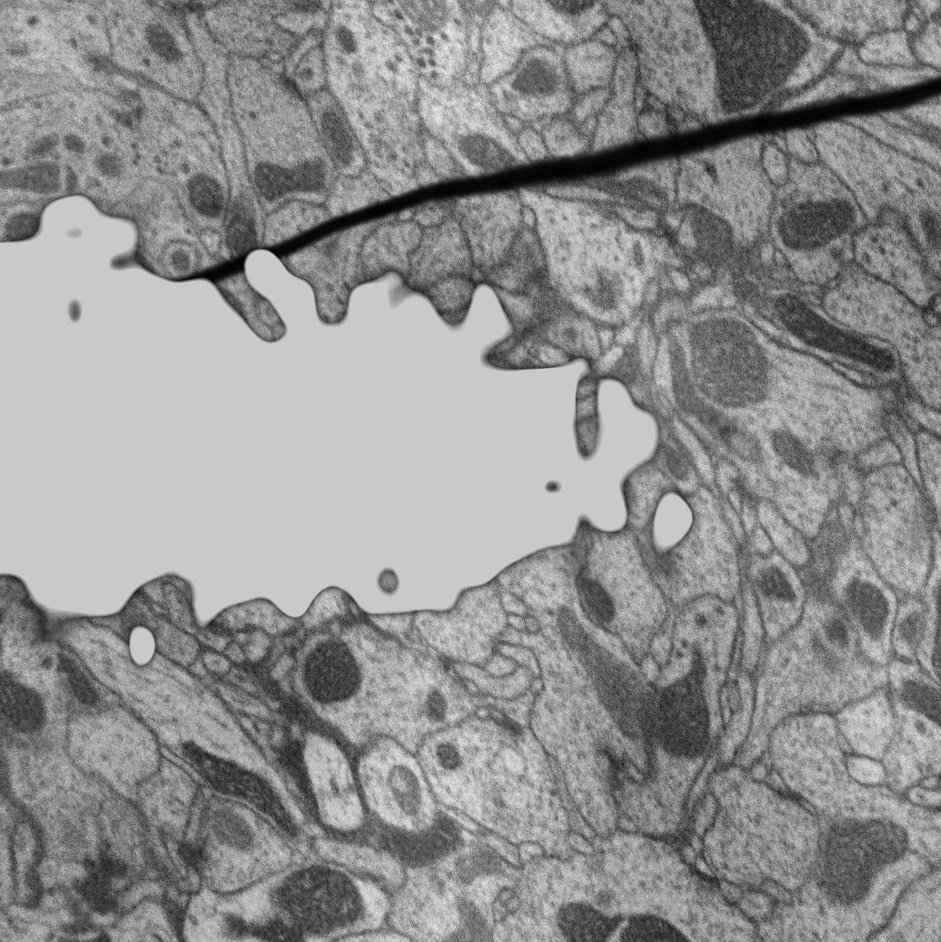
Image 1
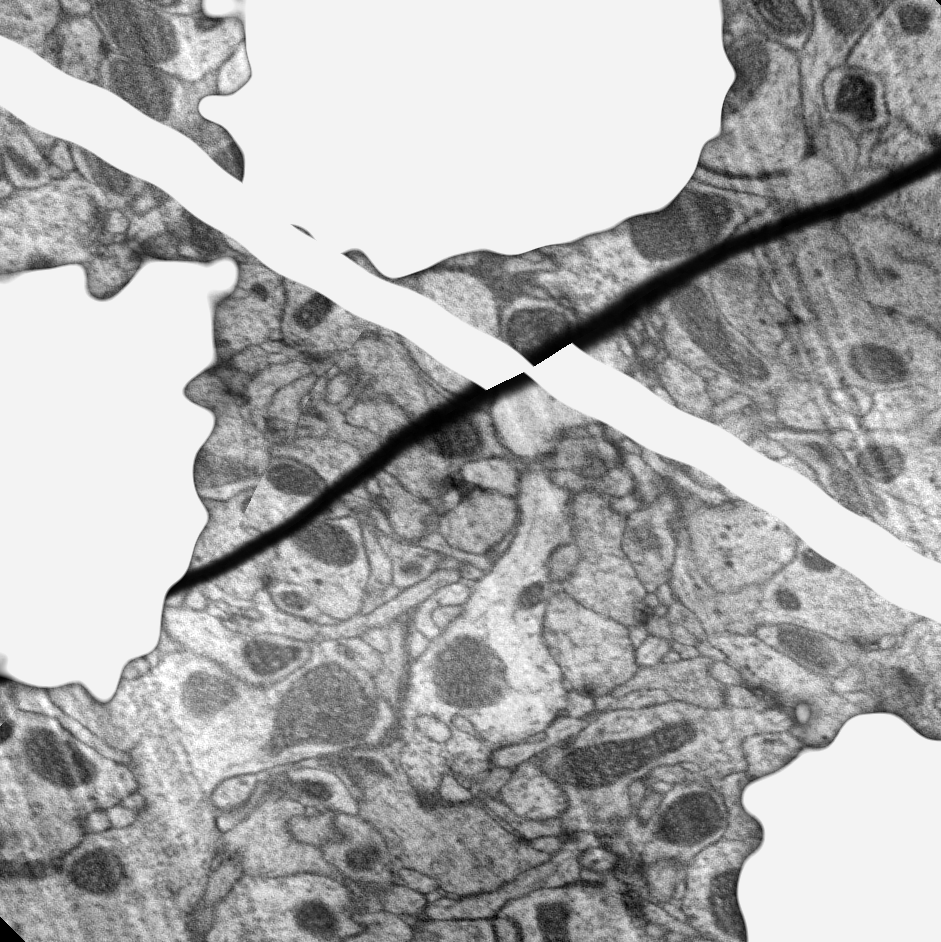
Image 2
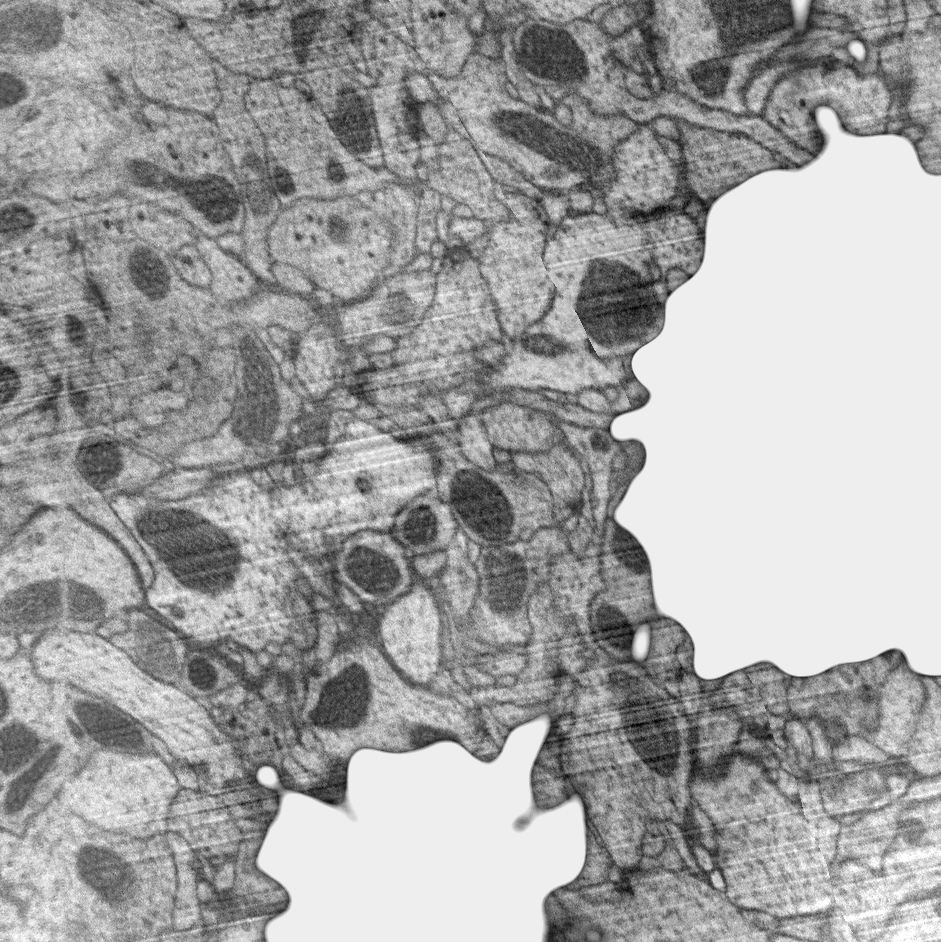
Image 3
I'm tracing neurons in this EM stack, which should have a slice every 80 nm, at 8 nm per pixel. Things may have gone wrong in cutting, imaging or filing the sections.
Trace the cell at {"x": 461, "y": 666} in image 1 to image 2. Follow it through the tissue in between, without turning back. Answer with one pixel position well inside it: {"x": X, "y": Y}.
{"x": 256, "y": 396}

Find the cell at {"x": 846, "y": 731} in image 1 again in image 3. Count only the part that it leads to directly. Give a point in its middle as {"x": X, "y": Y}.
{"x": 900, "y": 698}

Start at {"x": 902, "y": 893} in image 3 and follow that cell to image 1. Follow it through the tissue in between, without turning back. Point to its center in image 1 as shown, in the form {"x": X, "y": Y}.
{"x": 876, "y": 844}

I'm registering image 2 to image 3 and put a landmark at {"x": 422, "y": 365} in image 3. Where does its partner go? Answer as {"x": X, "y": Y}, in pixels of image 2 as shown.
{"x": 586, "y": 507}

